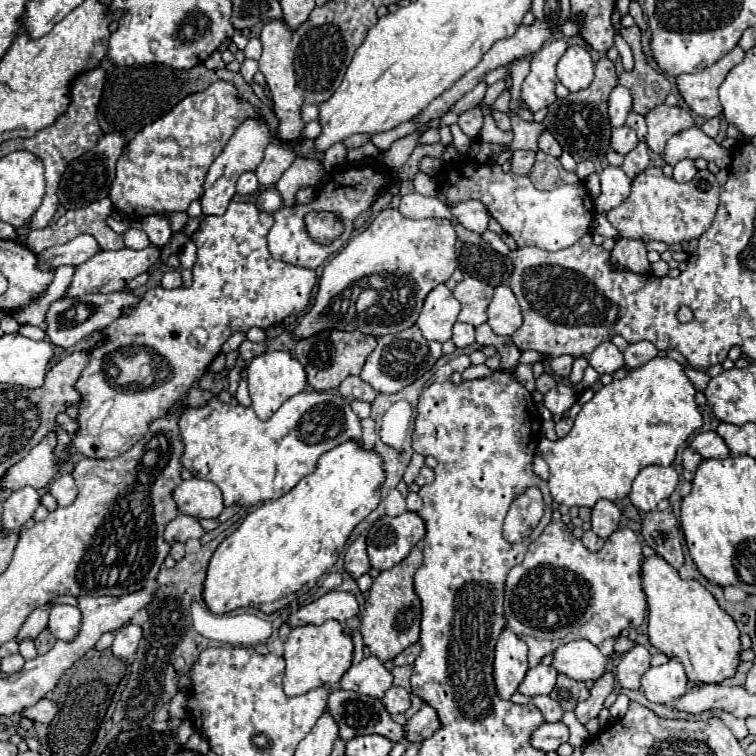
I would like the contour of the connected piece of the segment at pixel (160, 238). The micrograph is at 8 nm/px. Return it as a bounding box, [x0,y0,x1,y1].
[135,216,173,250]

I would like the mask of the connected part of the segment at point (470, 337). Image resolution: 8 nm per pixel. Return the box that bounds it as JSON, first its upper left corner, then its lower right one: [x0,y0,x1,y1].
[453,322,475,348]

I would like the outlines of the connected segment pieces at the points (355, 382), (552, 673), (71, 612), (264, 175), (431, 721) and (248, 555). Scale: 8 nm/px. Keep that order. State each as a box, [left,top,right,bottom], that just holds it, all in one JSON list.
[[339,376,377,402],[519,666,557,696],[47,604,81,640],[255,144,297,186],[403,704,439,742],[203,442,385,614]]

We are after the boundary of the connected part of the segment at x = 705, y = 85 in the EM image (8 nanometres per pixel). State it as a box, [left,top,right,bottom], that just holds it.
[677,46,745,118]

